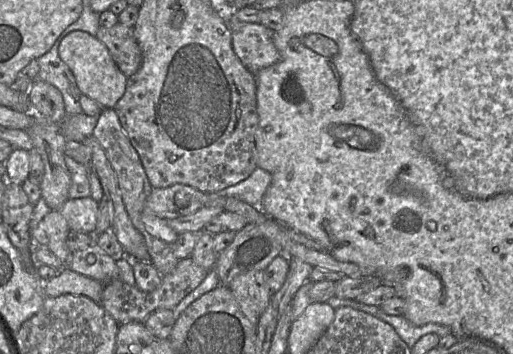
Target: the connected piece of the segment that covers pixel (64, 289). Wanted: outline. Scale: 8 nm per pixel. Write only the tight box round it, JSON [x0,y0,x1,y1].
[43,268,104,303]

